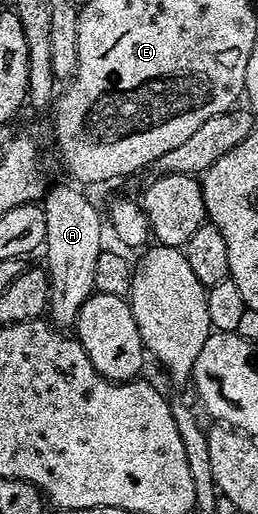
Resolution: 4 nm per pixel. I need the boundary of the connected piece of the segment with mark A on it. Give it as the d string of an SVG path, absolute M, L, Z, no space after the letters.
M75 184L56 185L47 190L42 198L42 208L46 219L46 235L42 246L42 254L48 260L46 272L48 274L48 308L46 317L53 326L75 326L76 316L86 298L91 297L96 284L94 283L94 266L98 263L98 255L102 251L100 245L100 221L102 225L102 213L92 206L92 201L87 197L83 188Z

